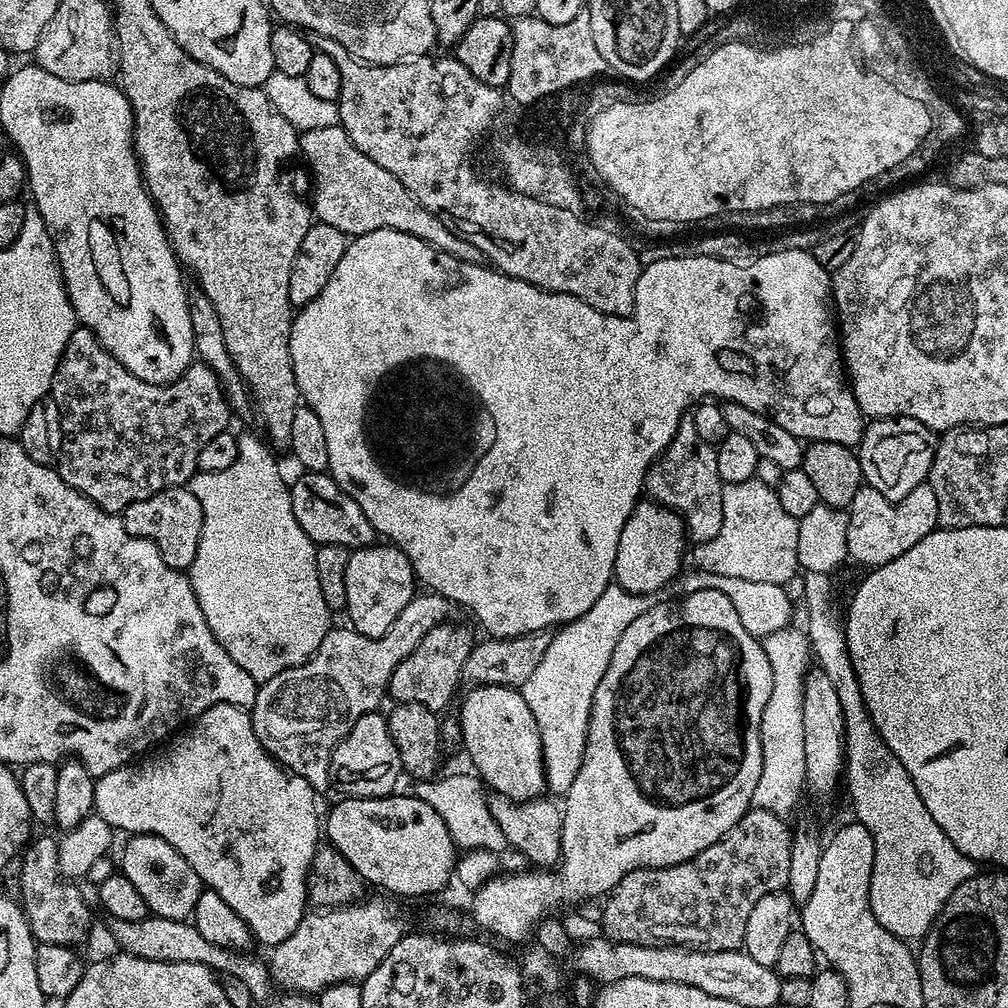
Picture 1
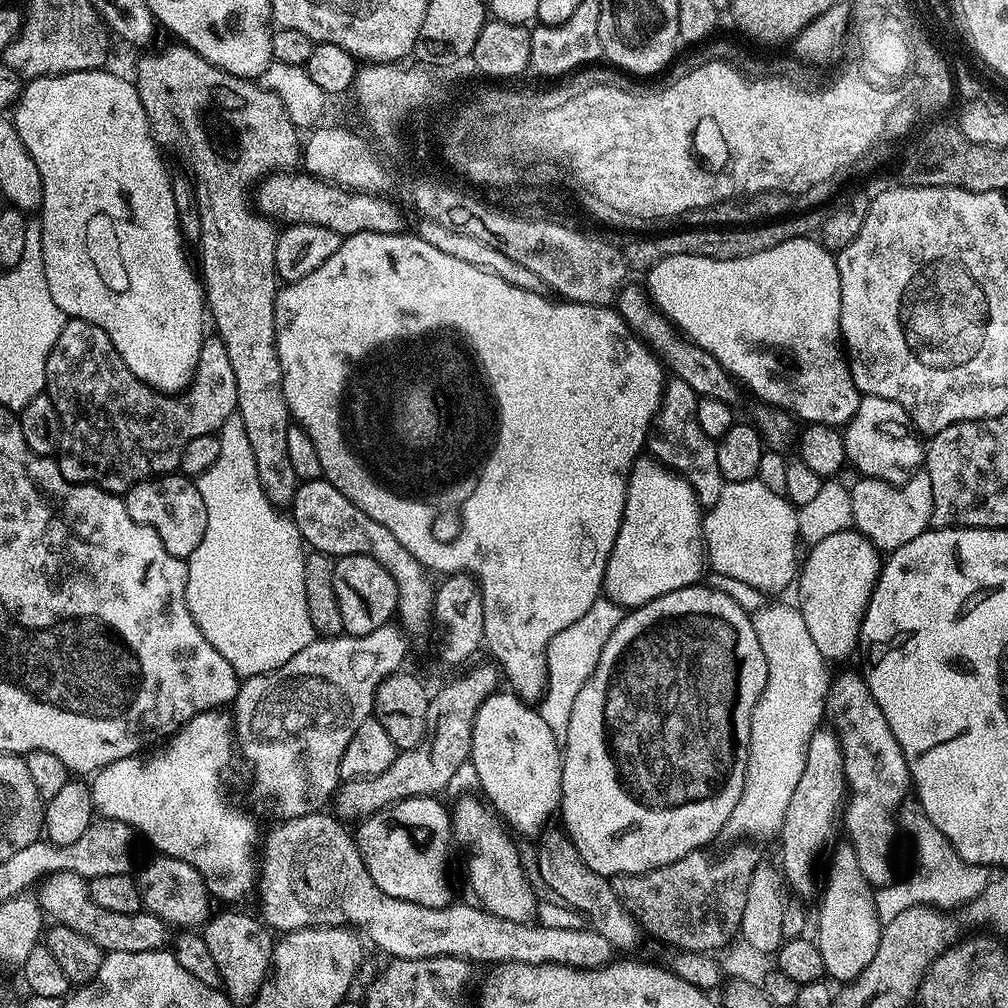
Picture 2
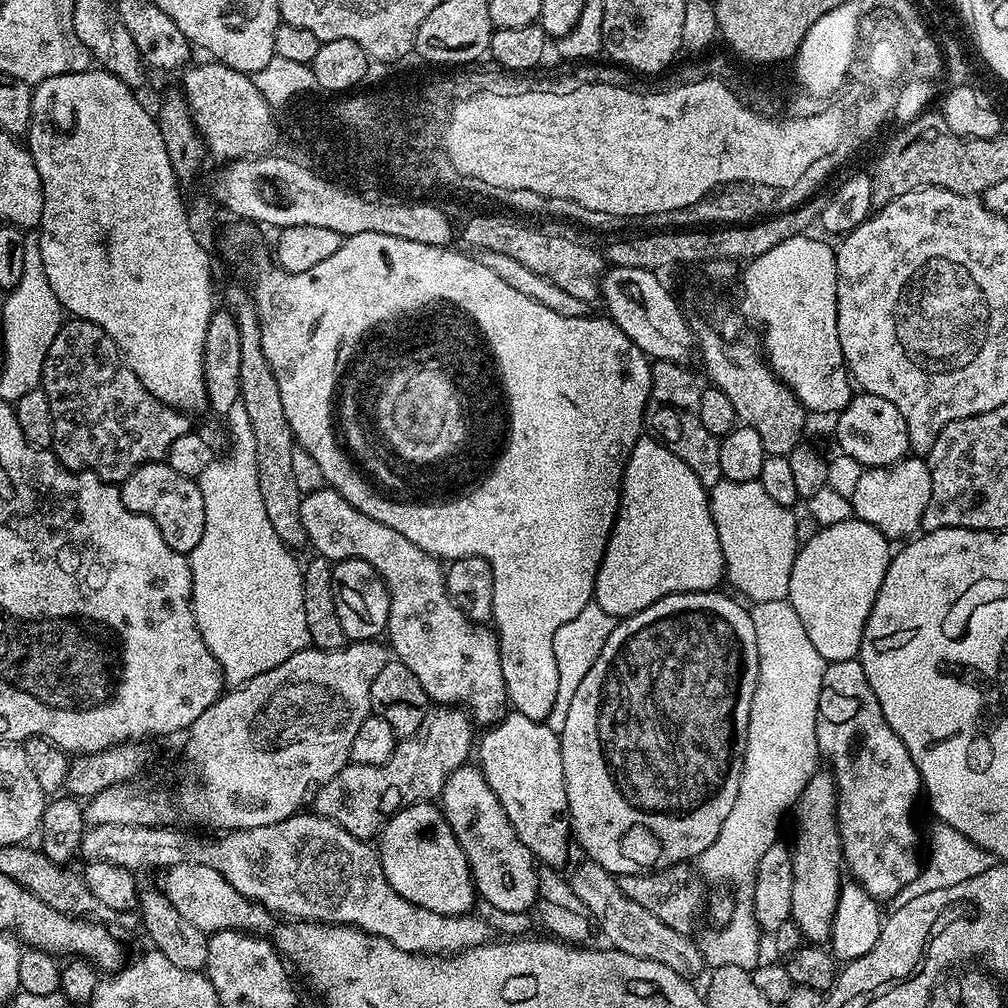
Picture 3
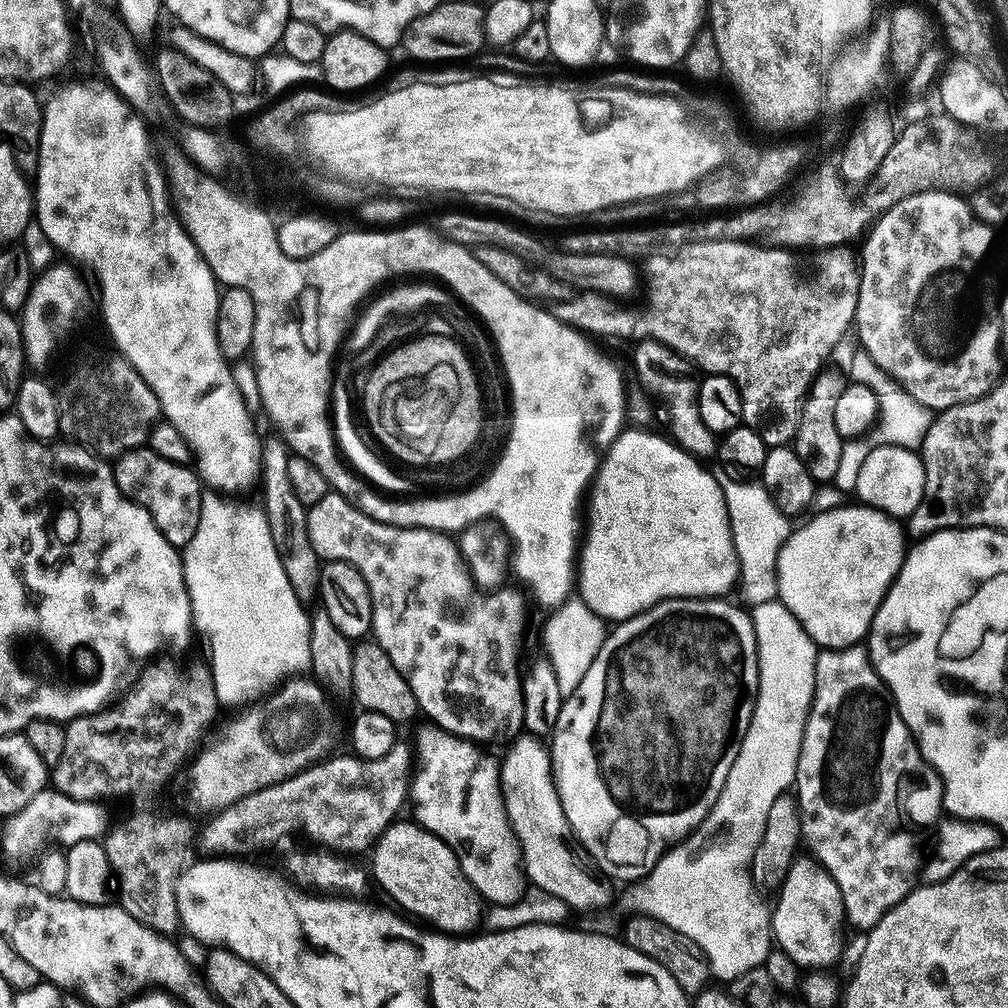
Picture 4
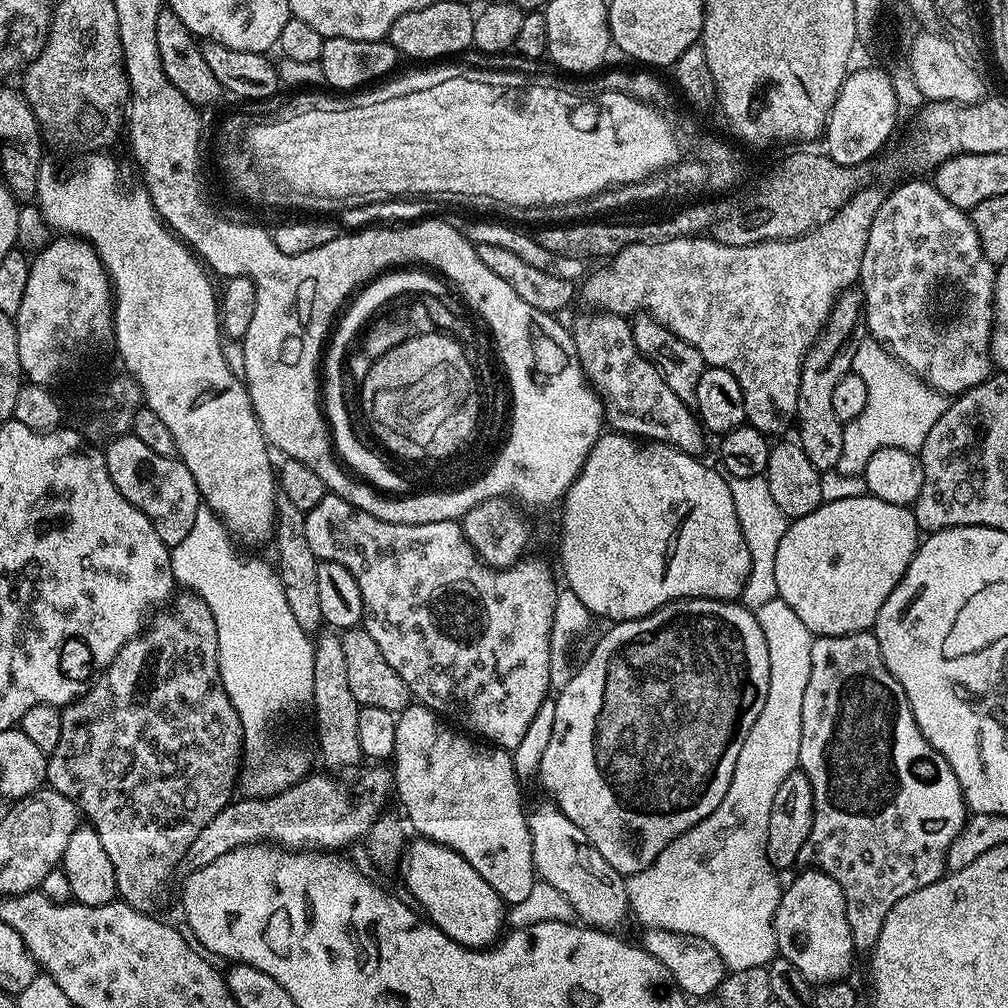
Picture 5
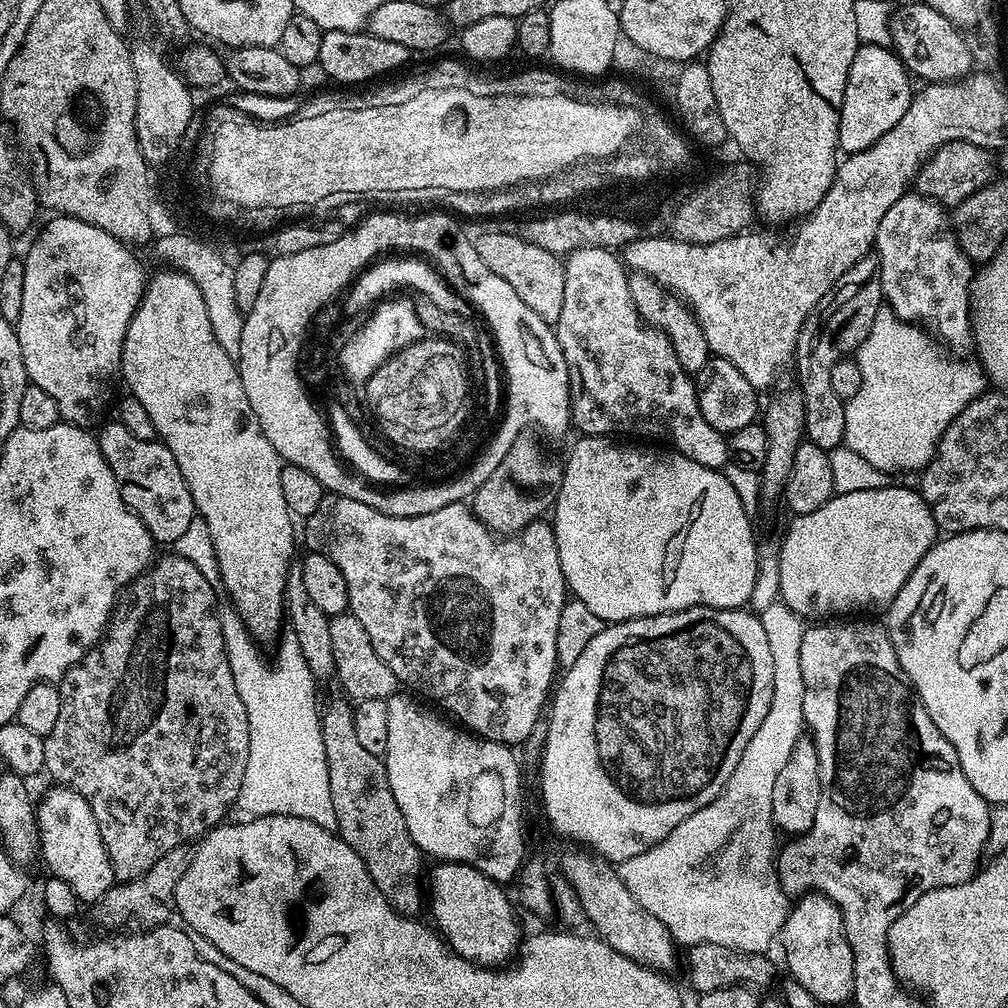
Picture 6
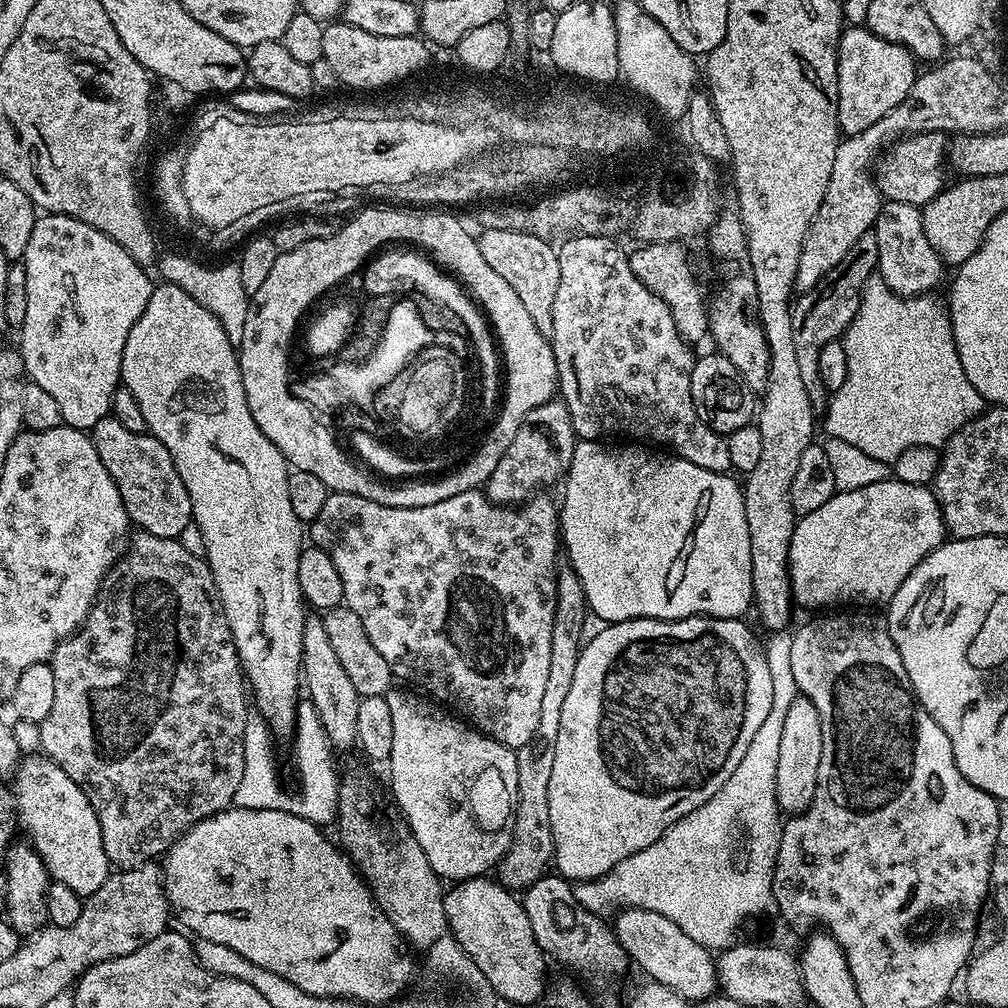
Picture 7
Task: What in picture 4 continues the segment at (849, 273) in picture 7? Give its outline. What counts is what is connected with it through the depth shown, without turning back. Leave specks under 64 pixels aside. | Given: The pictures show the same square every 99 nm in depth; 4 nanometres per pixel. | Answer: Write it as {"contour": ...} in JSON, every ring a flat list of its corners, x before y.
{"contour":[[825,367,815,373,814,379,800,407,800,421,794,447,802,466,806,468,812,480,817,485,835,481,838,474,838,461,842,459,842,446,846,443,845,437,838,434,838,426,834,426,834,409,842,390,846,390,850,383,849,377,844,376,836,368]]}

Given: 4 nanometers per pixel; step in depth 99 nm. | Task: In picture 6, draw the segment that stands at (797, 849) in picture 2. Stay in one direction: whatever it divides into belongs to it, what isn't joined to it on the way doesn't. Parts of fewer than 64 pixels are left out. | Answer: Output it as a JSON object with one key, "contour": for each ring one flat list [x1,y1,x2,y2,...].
{"contour":[[819,894,799,897,784,920,783,940,787,975,808,990,820,1006,844,1004,847,1000,849,1003,853,999,854,958,850,942,844,933,840,911,826,897]]}

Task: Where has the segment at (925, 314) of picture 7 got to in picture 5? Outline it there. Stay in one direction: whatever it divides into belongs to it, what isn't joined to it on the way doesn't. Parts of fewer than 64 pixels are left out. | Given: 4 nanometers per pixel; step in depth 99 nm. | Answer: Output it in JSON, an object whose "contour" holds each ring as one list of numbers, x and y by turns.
{"contour":[[868,338,857,343,852,359,852,372,866,382,866,406,858,418,844,424,842,458,838,458,835,471,859,476,876,450,897,448,905,454,919,453,926,442,926,434,934,430,934,422,942,418,950,403,949,397,936,392,921,380,887,348]]}

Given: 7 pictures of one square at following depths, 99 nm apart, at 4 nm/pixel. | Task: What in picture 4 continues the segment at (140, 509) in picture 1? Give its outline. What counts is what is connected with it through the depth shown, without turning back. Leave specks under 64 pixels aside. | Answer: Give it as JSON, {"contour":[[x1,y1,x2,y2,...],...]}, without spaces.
{"contour":[[147,446,115,457,114,471,118,490,122,490,124,497,142,506,142,510,154,518,154,526,162,530,162,538,166,538,166,542,183,550,190,538,194,538,194,530,198,530,198,518,202,514,205,489,199,475,188,464,169,462]]}

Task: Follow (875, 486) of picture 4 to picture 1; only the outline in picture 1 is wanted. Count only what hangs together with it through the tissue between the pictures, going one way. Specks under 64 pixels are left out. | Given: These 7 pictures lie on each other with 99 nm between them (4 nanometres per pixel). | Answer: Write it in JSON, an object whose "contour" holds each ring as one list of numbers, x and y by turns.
{"contour":[[926,482,915,487,903,500,892,503,868,485,861,485,848,507,847,557,873,568,898,558,920,542,926,534,935,531,938,522,938,500,933,488]]}

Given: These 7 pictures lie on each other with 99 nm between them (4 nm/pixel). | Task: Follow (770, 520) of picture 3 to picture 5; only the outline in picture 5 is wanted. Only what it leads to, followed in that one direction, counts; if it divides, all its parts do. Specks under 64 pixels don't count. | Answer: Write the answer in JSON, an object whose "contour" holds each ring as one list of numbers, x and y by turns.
{"contour":[[724,472,723,477,730,486,730,498,734,498,734,510,738,514,738,526,742,530,746,550,750,550,750,574,740,591,739,599,745,608,755,610,777,599,778,578,774,578,774,558,778,558,778,542,782,542,782,534,786,534,790,521,782,514,782,510,778,510,764,476,738,478]]}

